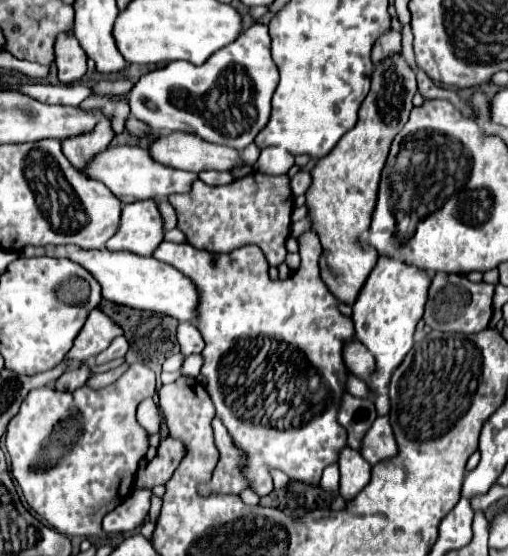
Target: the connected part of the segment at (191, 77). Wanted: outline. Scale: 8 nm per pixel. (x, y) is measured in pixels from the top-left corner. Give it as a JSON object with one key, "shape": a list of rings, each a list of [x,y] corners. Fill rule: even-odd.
{"shape":[[[254,23],[234,43],[214,53],[214,57],[210,57],[204,65],[192,65],[188,61],[168,63],[162,69],[142,75],[128,93],[112,95],[110,101],[114,103],[114,101],[124,99],[130,105],[130,113],[138,117],[140,121],[146,121],[158,133],[184,131],[184,133],[198,135],[204,141],[242,151],[266,127],[266,121],[270,121],[270,109],[272,109],[270,101],[272,101],[272,93],[276,85],[278,85],[278,69],[274,61],[270,59],[268,27],[262,23]]]}

